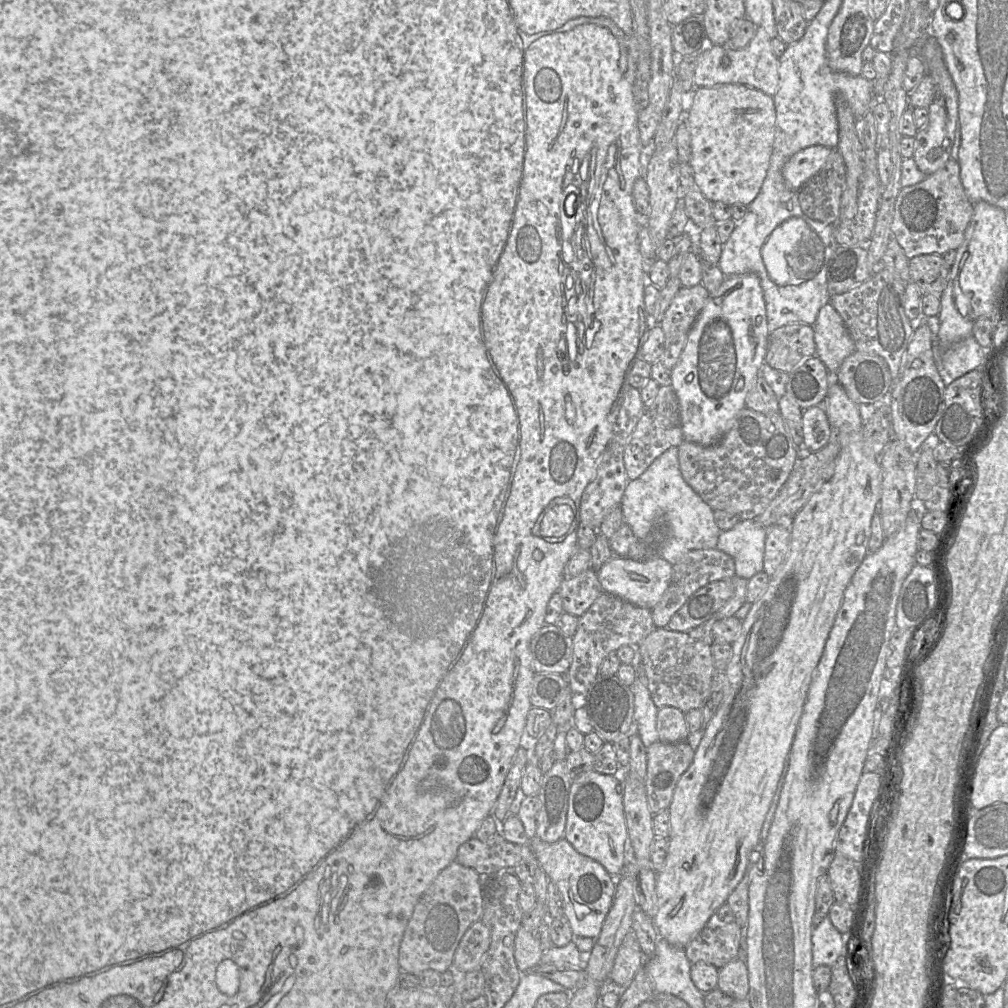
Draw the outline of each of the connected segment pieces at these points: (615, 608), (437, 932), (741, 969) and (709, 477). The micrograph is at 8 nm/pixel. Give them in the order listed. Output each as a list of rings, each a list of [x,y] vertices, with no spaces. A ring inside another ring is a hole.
[[[603,593],[578,618],[576,633],[572,636],[572,662],[565,676],[573,694],[585,694],[599,674],[599,666],[610,653],[625,645],[637,646],[653,630],[655,626],[651,610],[633,605],[616,596]]]
[[[453,861],[435,877],[415,905],[400,943],[400,971],[418,976],[427,969],[438,973],[454,969],[453,958],[459,942],[467,929],[480,921],[482,912],[482,876]]]
[[[737,957],[719,969],[717,987],[737,1000],[748,999],[749,981],[746,964]]]
[[[744,407],[733,419],[732,427],[716,443],[702,446],[684,440],[678,446],[678,459],[685,482],[713,511],[734,513],[740,520],[754,519],[760,515],[788,479],[796,459],[798,447],[794,444],[779,412],[763,414]]]

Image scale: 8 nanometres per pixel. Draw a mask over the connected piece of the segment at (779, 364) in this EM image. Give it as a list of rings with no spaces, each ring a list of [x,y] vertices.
[[[789,324],[769,333],[765,363],[771,368],[789,374],[811,356],[816,356],[812,326]]]

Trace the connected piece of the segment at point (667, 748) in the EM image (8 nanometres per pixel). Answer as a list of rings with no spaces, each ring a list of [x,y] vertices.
[[[656,741],[646,748],[647,769],[643,784],[650,812],[669,808],[680,777],[692,764],[695,750],[681,741]]]

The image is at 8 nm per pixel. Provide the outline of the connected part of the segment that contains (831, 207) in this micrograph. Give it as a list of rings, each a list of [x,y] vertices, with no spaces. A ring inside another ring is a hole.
[[[833,149],[824,166],[798,190],[803,213],[815,221],[834,224],[845,185],[845,163],[837,149]]]

